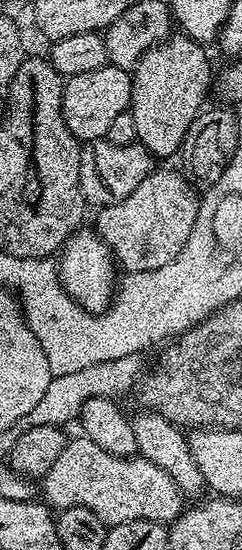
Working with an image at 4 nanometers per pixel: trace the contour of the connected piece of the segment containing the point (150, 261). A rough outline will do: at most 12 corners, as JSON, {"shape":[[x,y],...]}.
{"shape":[[157,168],[105,205],[95,232],[121,270],[166,267],[190,239],[201,198]]}

